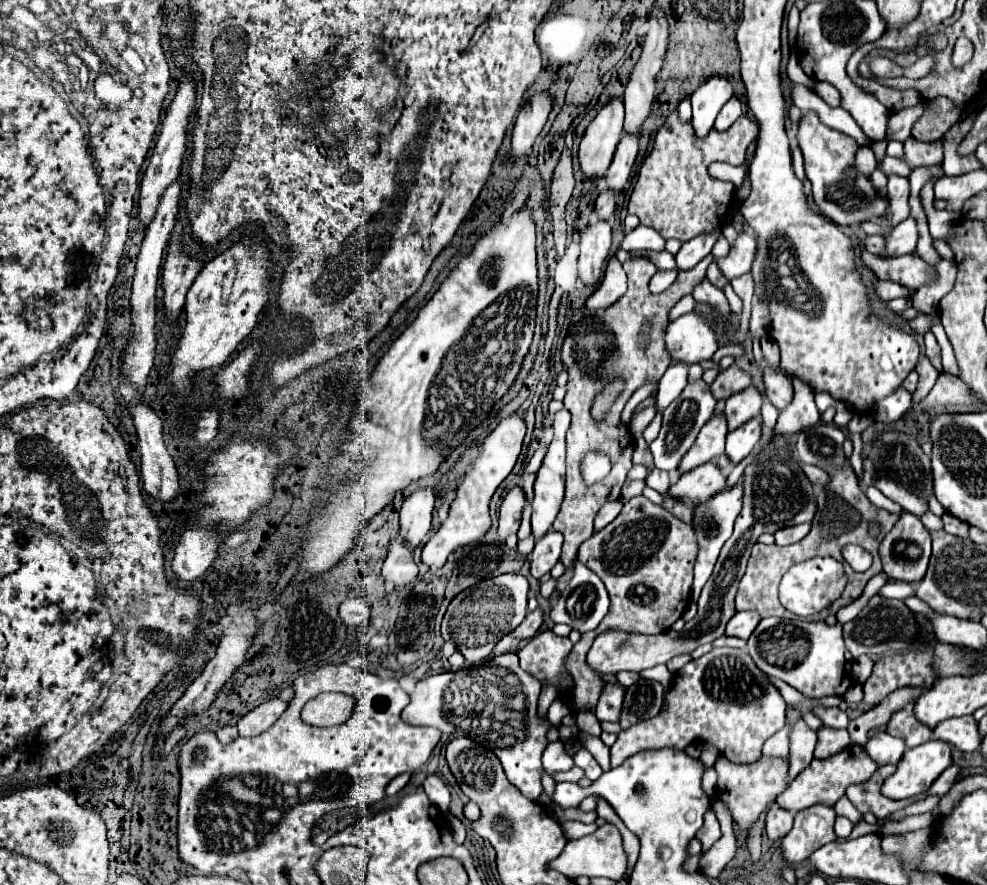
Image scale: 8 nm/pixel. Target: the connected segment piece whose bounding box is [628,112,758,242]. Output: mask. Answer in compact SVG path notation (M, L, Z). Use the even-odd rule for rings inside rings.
M672 112L658 130L654 148L638 172L628 212L636 214L640 224L656 228L666 240L678 238L686 242L698 234L716 230L716 226L722 228L728 222L726 218L734 200L734 184L710 178L708 166L712 162L742 166L746 148L756 136L758 124L742 114L728 130L712 130L708 138L696 138L692 122L680 122L678 112Z

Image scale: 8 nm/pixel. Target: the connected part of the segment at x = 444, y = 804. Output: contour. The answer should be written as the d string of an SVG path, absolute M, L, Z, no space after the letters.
M430 774L424 780L424 791L428 794L430 802L438 807L440 811L446 813L449 810L451 801L449 789L436 774Z

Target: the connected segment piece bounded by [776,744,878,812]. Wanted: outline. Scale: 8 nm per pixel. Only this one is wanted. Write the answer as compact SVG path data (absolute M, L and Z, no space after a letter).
M850 744L848 748L844 748L842 752L830 756L826 760L814 758L810 762L810 766L788 784L788 788L780 794L780 798L776 798L776 804L790 810L790 812L800 812L800 810L816 806L816 804L834 806L838 802L838 798L844 796L844 792L850 784L858 784L858 782L868 780L876 772L876 768L878 768L878 764L866 754L866 750L862 746Z

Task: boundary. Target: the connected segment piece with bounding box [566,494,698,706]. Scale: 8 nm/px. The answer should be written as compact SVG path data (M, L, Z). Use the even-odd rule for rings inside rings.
M642 494L630 498L624 504L622 512L608 526L594 532L592 538L582 542L578 560L592 568L604 582L610 594L610 610L600 626L592 632L582 634L580 642L572 648L572 654L568 654L566 666L576 682L572 696L576 706L596 706L600 690L604 688L600 674L596 674L586 662L586 654L598 632L616 628L638 634L660 634L668 630L686 610L692 590L692 570L696 554L698 546L692 526L678 520L664 506L652 504Z

